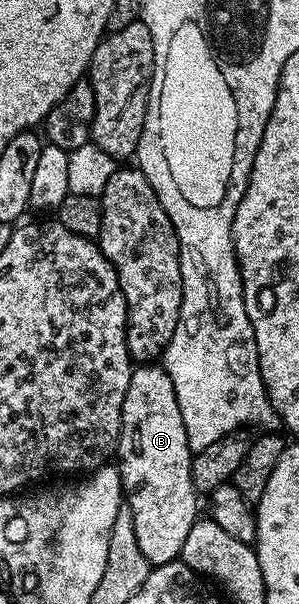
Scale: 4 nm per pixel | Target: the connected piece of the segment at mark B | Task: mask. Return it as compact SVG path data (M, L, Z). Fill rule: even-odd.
M156 362L134 366L133 376L127 385L127 397L123 397L121 442L117 445L117 455L121 459L119 470L123 499L133 514L135 537L143 557L147 557L153 567L172 563L180 556L183 541L187 541L191 525L195 525L199 518L199 492L191 481L194 454L187 441L187 429L183 429L183 413L179 413L179 397L175 397L175 385L164 366Z

